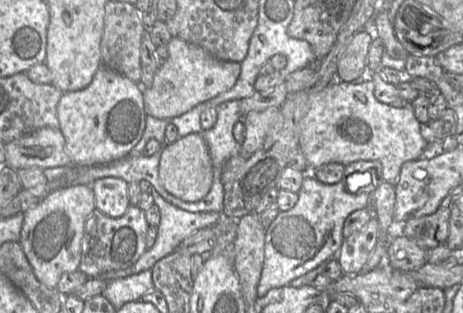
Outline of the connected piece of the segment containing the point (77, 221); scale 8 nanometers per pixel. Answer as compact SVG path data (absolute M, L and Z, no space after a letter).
M69 185L50 192L38 205L24 213L19 243L36 278L46 287L55 288L63 273L73 272L78 269L85 222L94 210L95 197L91 186Z

